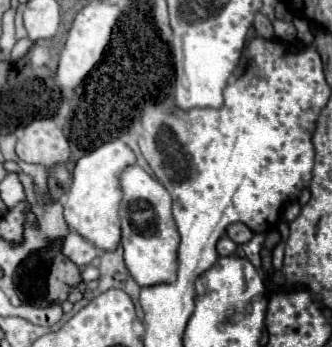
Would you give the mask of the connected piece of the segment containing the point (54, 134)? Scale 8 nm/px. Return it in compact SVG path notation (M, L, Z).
M58 115L36 119L24 127L24 133L16 143L16 155L22 161L50 169L70 159L70 143L62 129L56 125L56 119Z

